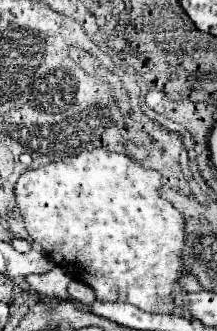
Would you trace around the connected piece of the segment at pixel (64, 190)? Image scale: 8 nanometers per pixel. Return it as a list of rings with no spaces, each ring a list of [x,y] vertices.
[[[96,148],[36,170],[26,170],[16,184],[16,202],[32,242],[72,278],[90,284],[96,298],[108,302],[130,302],[146,312],[172,314],[174,306],[170,296],[184,292],[176,280],[184,274],[180,246],[184,246],[186,234],[182,214],[170,202],[160,198],[158,188],[158,172],[146,170],[122,154]]]

